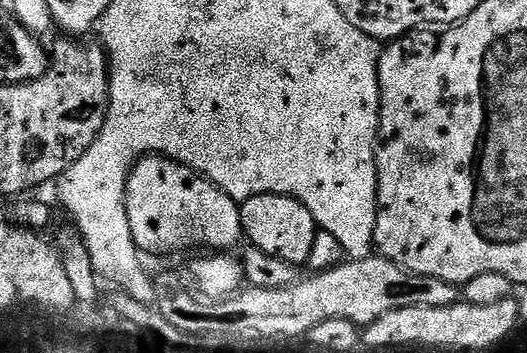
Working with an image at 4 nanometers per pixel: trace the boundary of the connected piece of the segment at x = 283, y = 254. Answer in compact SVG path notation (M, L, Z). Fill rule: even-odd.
M268 194L251 196L251 200L240 203L241 227L245 230L248 245L262 250L267 256L278 258L289 266L304 267L313 257L313 245L319 229L317 221L303 208L303 204L294 198Z

